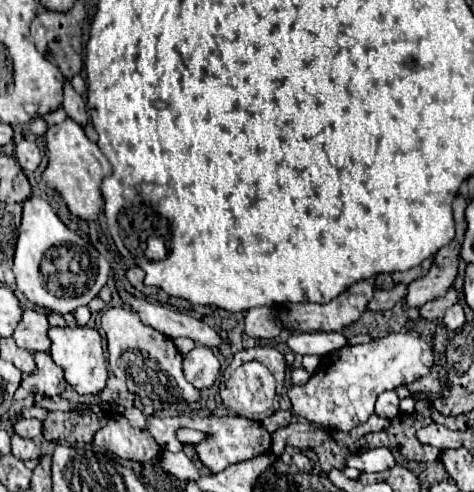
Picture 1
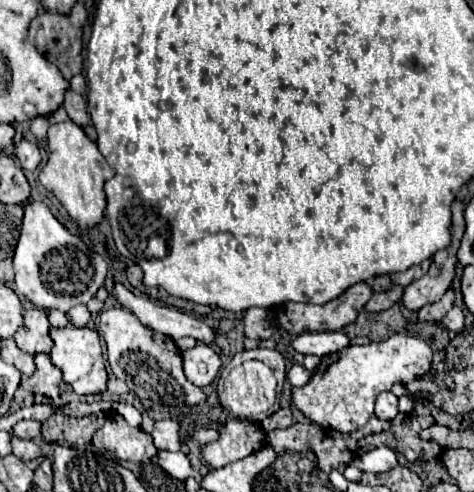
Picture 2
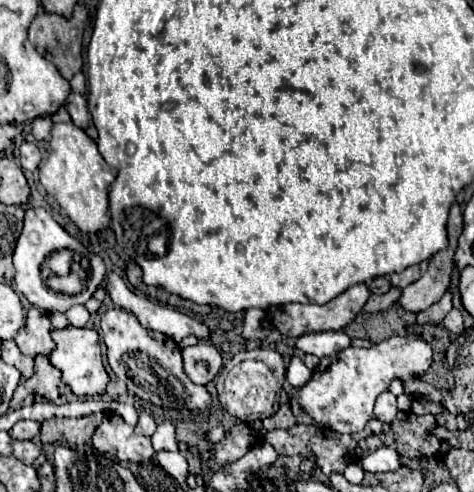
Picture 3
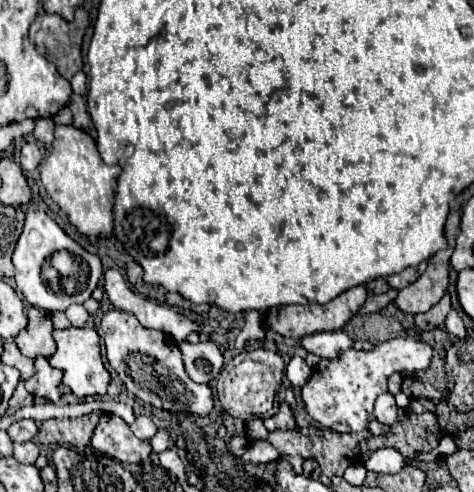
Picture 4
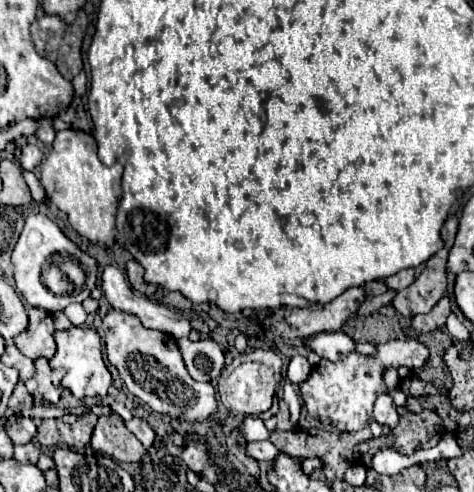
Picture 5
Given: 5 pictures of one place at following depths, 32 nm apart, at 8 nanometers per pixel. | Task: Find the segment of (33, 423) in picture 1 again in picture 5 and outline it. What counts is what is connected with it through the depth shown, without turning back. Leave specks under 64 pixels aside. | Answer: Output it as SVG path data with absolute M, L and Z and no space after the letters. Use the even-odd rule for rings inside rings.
M22 418L8 428L8 436L12 438L14 444L26 444L26 442L34 440L36 432L38 432L38 428L36 428L34 420L30 420L30 418Z

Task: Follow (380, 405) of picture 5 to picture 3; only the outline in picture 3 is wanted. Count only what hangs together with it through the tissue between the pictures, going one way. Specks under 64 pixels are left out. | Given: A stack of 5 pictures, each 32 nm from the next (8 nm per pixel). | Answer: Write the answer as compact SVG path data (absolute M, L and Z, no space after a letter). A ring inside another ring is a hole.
M382 392L378 398L376 398L376 406L374 406L374 416L382 422L392 422L398 414L398 408L396 408L396 396L392 392Z

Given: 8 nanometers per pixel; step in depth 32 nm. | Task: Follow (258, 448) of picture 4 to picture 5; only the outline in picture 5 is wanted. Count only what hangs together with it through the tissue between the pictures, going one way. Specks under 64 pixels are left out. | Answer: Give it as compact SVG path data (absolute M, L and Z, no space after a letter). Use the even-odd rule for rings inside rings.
M260 440L260 442L248 442L246 444L246 456L260 462L260 460L274 460L278 456L278 450L270 440Z

